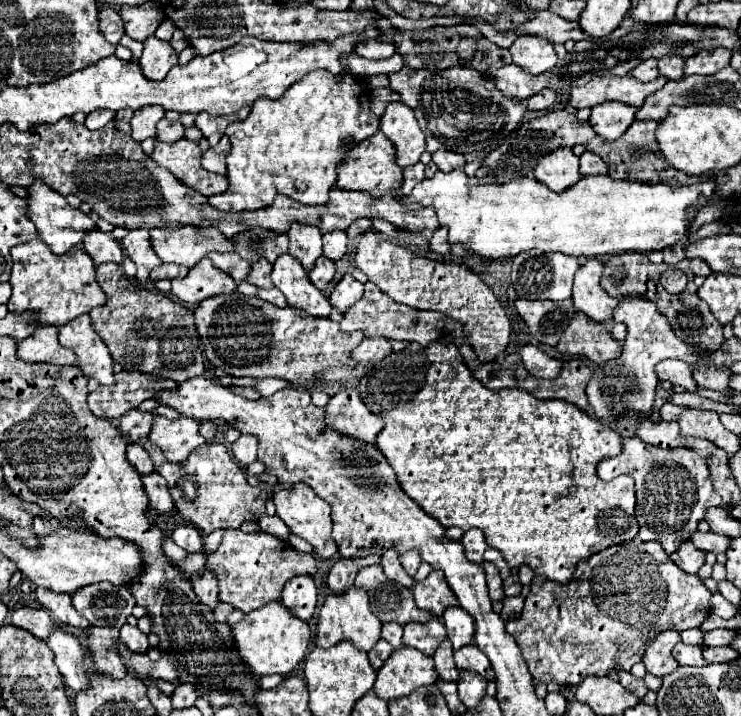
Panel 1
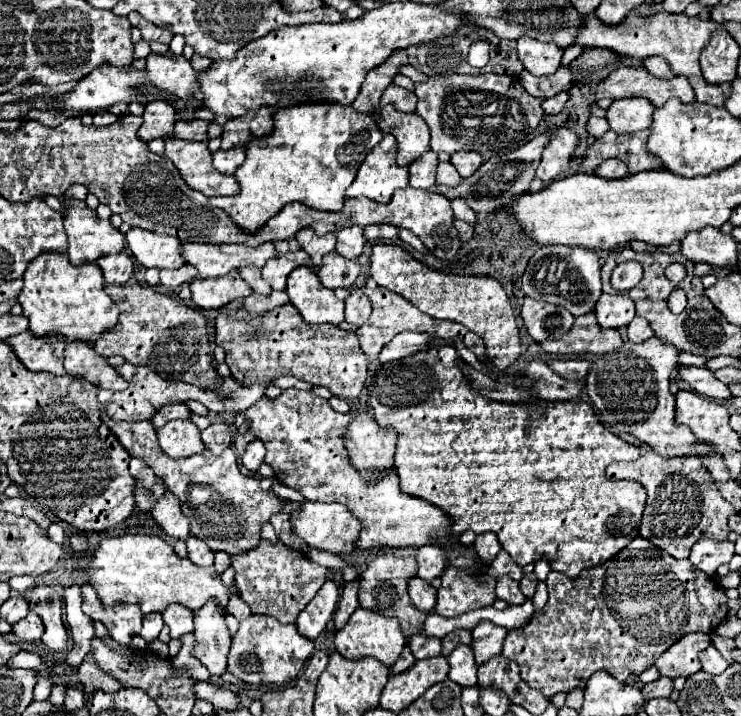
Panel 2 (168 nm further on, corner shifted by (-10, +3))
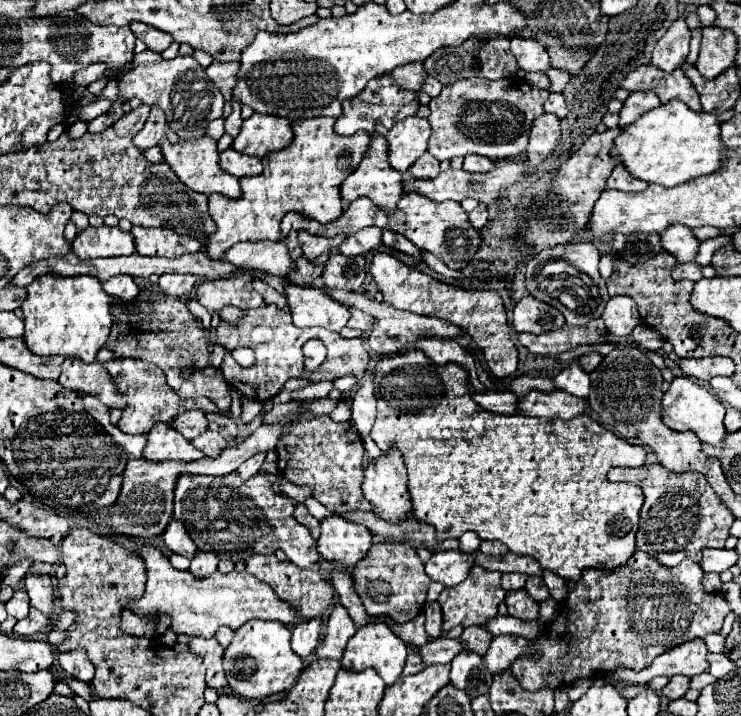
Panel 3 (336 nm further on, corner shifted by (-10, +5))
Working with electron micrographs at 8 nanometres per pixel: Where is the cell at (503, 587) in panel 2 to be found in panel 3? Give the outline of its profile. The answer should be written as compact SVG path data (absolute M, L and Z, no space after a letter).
M519 589L519 591L509 591L505 595L505 603L507 603L507 609L509 609L509 615L517 617L517 619L523 619L523 621L531 621L531 619L537 619L537 613L539 613L539 605L537 601L533 601L525 589Z

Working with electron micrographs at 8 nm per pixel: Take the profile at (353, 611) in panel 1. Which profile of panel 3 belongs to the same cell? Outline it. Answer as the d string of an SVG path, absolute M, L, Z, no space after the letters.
M369 623L365 627L359 627L357 633L347 641L341 667L351 671L363 671L367 667L373 667L387 685L395 683L403 671L403 663L407 657L407 645L389 629L385 623Z

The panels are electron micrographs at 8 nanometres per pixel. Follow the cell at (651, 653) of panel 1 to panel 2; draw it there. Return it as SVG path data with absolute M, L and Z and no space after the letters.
M687 633L655 661L655 667L661 675L671 679L689 677L701 671L701 661L697 655L707 649L707 645L711 645L709 633Z

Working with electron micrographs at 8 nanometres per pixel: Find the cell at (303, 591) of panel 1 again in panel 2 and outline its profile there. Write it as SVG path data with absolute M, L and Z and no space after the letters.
M325 581L315 599L305 607L305 611L297 619L299 635L315 641L325 625L331 621L337 605L337 587L333 581Z

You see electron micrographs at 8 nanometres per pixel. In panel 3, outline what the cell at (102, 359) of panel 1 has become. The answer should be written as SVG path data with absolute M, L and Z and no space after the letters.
M65 359L61 369L63 371L61 371L59 383L63 387L71 387L75 391L95 395L107 407L123 409L127 405L127 395L117 391L111 375L101 363L97 361L83 363L79 359Z

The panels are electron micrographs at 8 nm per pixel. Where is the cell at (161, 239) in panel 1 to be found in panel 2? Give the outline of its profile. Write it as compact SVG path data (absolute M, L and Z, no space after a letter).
M183 243L183 259L199 271L201 279L223 277L231 269L241 269L247 265L263 267L271 257L277 257L273 243L265 243L259 247L249 247L243 243Z

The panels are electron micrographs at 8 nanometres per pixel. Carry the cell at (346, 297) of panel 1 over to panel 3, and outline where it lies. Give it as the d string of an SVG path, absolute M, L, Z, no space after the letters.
M349 307L351 311L351 319L347 323L347 327L355 327L355 329L361 329L361 331L369 331L371 325L375 323L375 319L363 311L359 311L357 307Z

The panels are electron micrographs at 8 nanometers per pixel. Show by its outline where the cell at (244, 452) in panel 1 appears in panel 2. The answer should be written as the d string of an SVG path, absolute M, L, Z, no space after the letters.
M255 439L247 445L245 449L245 455L243 455L243 465L249 469L249 471L257 471L259 465L263 463L263 457L265 457L265 445L263 441Z

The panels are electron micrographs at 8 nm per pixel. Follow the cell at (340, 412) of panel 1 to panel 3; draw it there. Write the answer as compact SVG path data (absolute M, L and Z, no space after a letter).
M391 447L379 459L369 461L363 477L363 495L385 521L399 521L411 513L407 471L397 447Z

